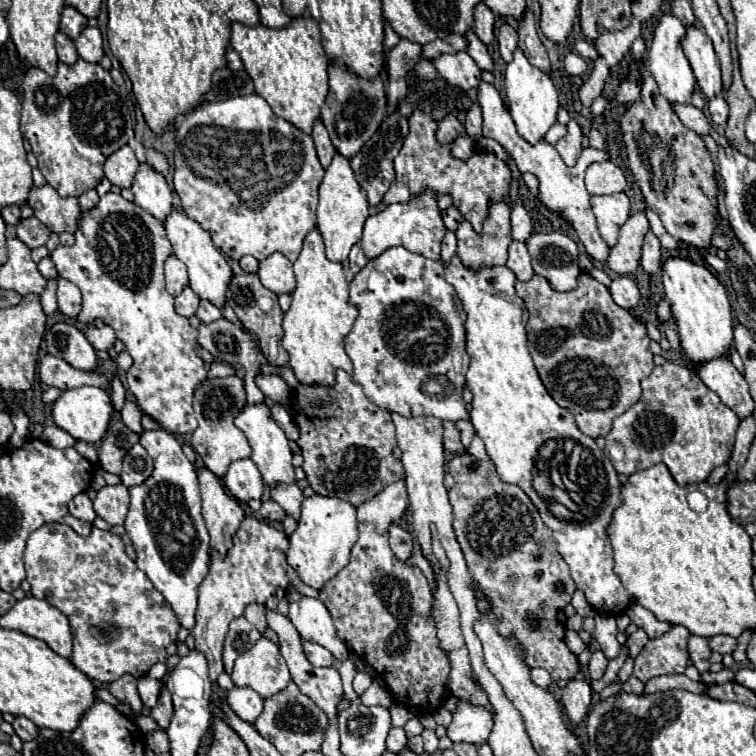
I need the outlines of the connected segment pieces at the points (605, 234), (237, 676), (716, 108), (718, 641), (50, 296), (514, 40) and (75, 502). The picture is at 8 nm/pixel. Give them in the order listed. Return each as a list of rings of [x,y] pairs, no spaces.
[[[626,193],[590,197],[592,211],[596,215],[600,237],[614,247],[618,241],[618,231],[630,217],[630,199]]]
[[[260,637],[246,653],[242,653],[232,671],[234,685],[250,685],[260,697],[272,697],[280,693],[288,681],[288,665],[282,659],[278,645],[266,637]]]
[[[718,95],[718,97],[714,97],[714,99],[708,101],[708,111],[710,111],[712,121],[714,121],[718,127],[724,127],[724,125],[726,125],[730,109],[728,109],[728,103],[726,103],[726,99],[724,99],[722,95]]]
[[[714,635],[714,637],[710,637],[712,651],[718,651],[722,655],[732,653],[736,649],[736,645],[738,645],[738,641],[734,637],[730,637],[730,635]]]
[[[50,279],[48,285],[46,285],[46,291],[42,293],[42,307],[46,309],[48,315],[58,309],[58,307],[56,307],[56,285],[58,285],[58,283],[56,283],[54,279]]]
[[[502,23],[498,29],[498,45],[500,45],[500,55],[506,63],[512,61],[512,53],[518,47],[518,33],[514,27],[510,27],[508,23]]]
[[[80,493],[76,495],[72,501],[70,501],[70,513],[82,521],[88,521],[92,523],[94,521],[94,509],[92,509],[92,501],[88,499],[86,493]]]

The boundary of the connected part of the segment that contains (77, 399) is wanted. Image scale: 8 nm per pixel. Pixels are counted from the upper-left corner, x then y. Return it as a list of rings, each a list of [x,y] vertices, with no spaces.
[[[76,387],[76,389],[68,389],[68,391],[64,391],[54,401],[54,407],[52,407],[54,423],[60,429],[68,431],[74,439],[82,439],[86,443],[98,443],[104,437],[104,433],[106,433],[106,429],[110,425],[112,413],[114,413],[112,399],[100,387]]]

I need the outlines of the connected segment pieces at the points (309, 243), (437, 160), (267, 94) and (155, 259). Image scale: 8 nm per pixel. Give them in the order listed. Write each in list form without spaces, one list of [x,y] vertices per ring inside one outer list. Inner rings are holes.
[[[318,229],[304,237],[304,247],[294,261],[296,289],[292,305],[284,315],[282,347],[290,353],[288,365],[298,381],[308,385],[334,385],[334,371],[346,369],[352,373],[352,361],[344,351],[344,337],[350,333],[358,309],[348,301],[348,281],[342,263],[334,263],[324,253],[324,241]]]
[[[412,113],[410,121],[410,133],[394,159],[394,171],[396,181],[390,185],[390,189],[384,193],[384,203],[406,203],[410,197],[422,193],[422,189],[430,187],[436,189],[438,195],[450,193],[454,199],[454,205],[460,209],[466,221],[472,223],[476,231],[482,231],[482,223],[488,213],[490,201],[508,201],[508,187],[512,173],[506,167],[504,161],[496,159],[490,153],[474,153],[468,161],[454,159],[450,155],[452,145],[442,147],[436,141],[436,127],[438,123],[432,117],[426,117],[426,113]]]
[[[294,17],[290,25],[280,29],[232,23],[230,43],[240,55],[246,73],[252,77],[256,93],[268,101],[272,111],[304,133],[312,133],[314,117],[320,117],[320,107],[328,93],[330,65],[330,59],[322,49],[318,21],[314,17]]]
[[[108,191],[100,197],[100,203],[82,213],[76,229],[76,243],[72,247],[56,247],[50,253],[58,275],[72,281],[82,291],[82,311],[78,315],[80,323],[92,323],[94,319],[102,319],[116,331],[116,337],[124,343],[126,351],[132,355],[134,363],[126,373],[128,389],[134,393],[140,409],[158,421],[172,435],[186,435],[198,427],[192,411],[192,395],[194,389],[206,379],[204,361],[196,353],[196,335],[186,317],[174,311],[174,297],[164,287],[164,261],[172,255],[172,245],[166,237],[164,225],[154,221],[150,213],[126,201],[122,195]]]

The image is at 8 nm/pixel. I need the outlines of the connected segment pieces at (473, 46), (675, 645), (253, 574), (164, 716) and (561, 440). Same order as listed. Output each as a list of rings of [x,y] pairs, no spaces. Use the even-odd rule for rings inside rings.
[[[470,29],[470,31],[466,31],[464,39],[468,41],[466,53],[476,61],[476,65],[478,65],[480,69],[488,69],[488,71],[492,71],[492,69],[494,69],[492,57],[490,57],[490,53],[488,53],[486,45],[484,45],[476,35],[474,35],[474,31],[472,31],[472,29]]]
[[[674,625],[662,637],[650,639],[634,659],[634,675],[648,681],[656,675],[684,673],[688,667],[688,629]]]
[[[246,517],[232,537],[234,545],[232,549],[222,557],[220,553],[212,551],[210,561],[210,573],[202,581],[198,589],[198,609],[196,609],[196,623],[190,629],[190,635],[196,639],[196,651],[204,653],[208,661],[208,673],[210,681],[216,683],[218,675],[224,671],[222,665],[222,647],[224,637],[228,631],[228,625],[232,619],[240,617],[244,613],[244,607],[250,603],[264,605],[270,595],[276,593],[278,587],[286,589],[288,583],[294,583],[294,589],[300,591],[306,597],[320,599],[320,593],[308,585],[304,585],[296,571],[286,561],[286,549],[288,549],[288,537],[284,531],[274,529],[268,523],[260,523],[256,517]]]
[[[166,687],[160,693],[158,705],[150,711],[150,717],[158,723],[160,729],[166,729],[170,725],[170,719],[172,719],[172,697],[170,697],[170,693],[168,693]]]
[[[458,255],[444,265],[444,271],[446,281],[454,285],[466,313],[466,353],[470,357],[466,387],[474,395],[470,419],[476,435],[486,443],[486,453],[502,481],[522,487],[534,501],[542,521],[554,531],[558,553],[570,565],[570,575],[576,587],[584,591],[588,603],[602,615],[622,615],[630,607],[630,595],[612,571],[612,545],[606,541],[610,513],[618,507],[618,473],[594,439],[574,425],[574,415],[566,413],[566,409],[546,393],[528,351],[525,326],[529,312],[514,291],[516,275],[506,265],[472,271],[462,265]],[[542,447],[550,453],[566,453],[562,481],[568,497],[578,505],[572,507],[572,519],[554,515],[550,501],[540,497],[534,489],[536,457]]]

